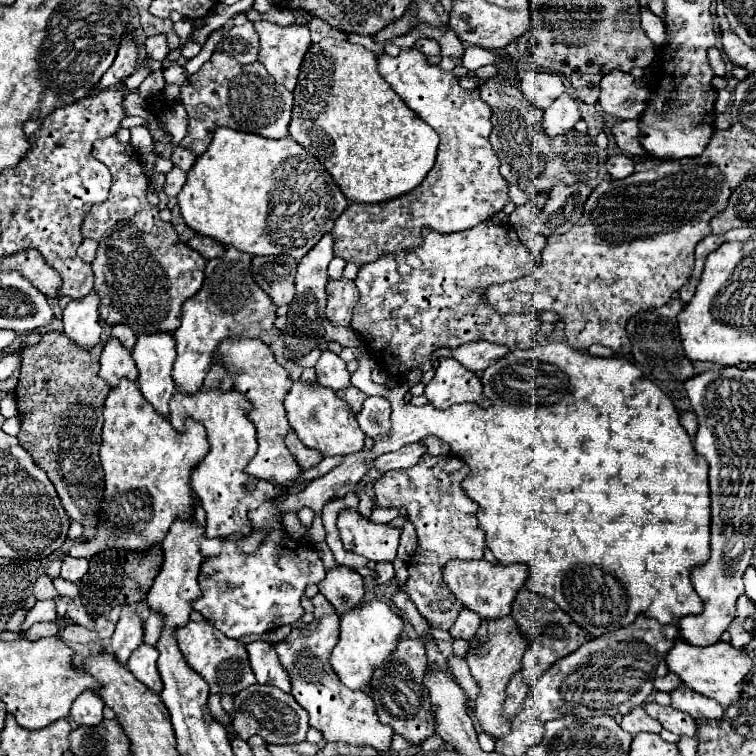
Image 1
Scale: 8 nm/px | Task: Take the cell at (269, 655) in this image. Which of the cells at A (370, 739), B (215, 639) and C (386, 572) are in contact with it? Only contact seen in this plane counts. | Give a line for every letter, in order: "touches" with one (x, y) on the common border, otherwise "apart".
A: touches (284, 667)
B: touches (250, 664)
C: apart

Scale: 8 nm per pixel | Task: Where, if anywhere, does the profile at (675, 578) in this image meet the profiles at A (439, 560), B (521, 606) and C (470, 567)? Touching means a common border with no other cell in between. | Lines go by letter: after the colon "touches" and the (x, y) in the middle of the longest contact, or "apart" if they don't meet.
A: touches (469, 497)
B: touches (561, 608)
C: touches (513, 563)

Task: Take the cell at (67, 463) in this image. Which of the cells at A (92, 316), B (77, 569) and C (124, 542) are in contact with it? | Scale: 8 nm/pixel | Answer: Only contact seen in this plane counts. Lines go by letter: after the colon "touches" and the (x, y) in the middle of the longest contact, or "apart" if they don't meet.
A: touches (77, 344)
B: apart
C: touches (101, 468)

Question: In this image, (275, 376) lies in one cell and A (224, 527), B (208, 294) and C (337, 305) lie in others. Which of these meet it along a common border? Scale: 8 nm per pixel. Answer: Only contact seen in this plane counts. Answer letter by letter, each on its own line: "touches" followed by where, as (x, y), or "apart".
A: touches (257, 446)
B: touches (247, 337)
C: apart

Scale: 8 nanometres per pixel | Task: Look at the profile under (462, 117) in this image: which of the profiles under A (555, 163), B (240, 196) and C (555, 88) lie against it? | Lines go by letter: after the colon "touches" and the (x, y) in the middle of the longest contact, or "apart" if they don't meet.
A: touches (490, 134)
B: touches (338, 217)
C: apart

